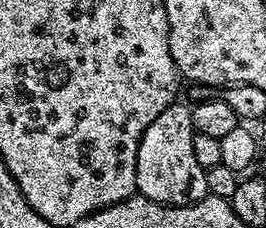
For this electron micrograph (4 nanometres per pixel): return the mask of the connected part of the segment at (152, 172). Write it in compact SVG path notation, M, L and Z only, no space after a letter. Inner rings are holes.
M174 102L157 115L155 122L143 130L135 162L137 192L151 202L170 204L172 208L191 206L209 195L205 168L195 158L193 109L187 103Z

